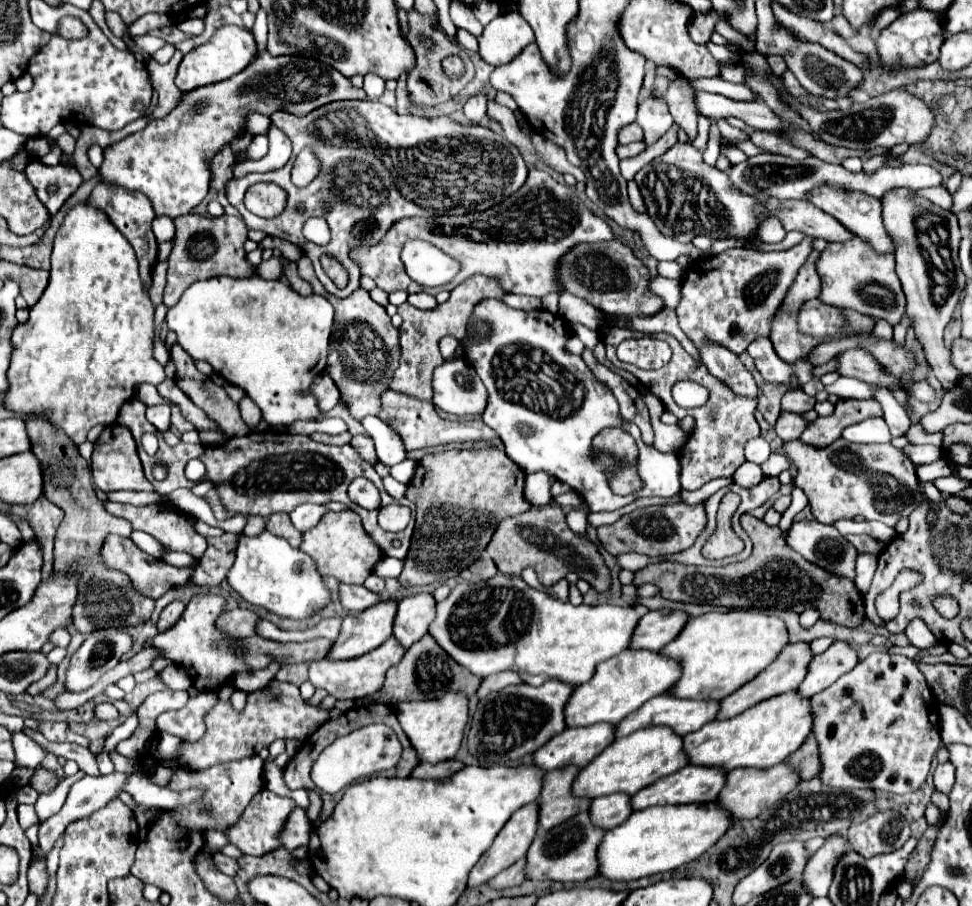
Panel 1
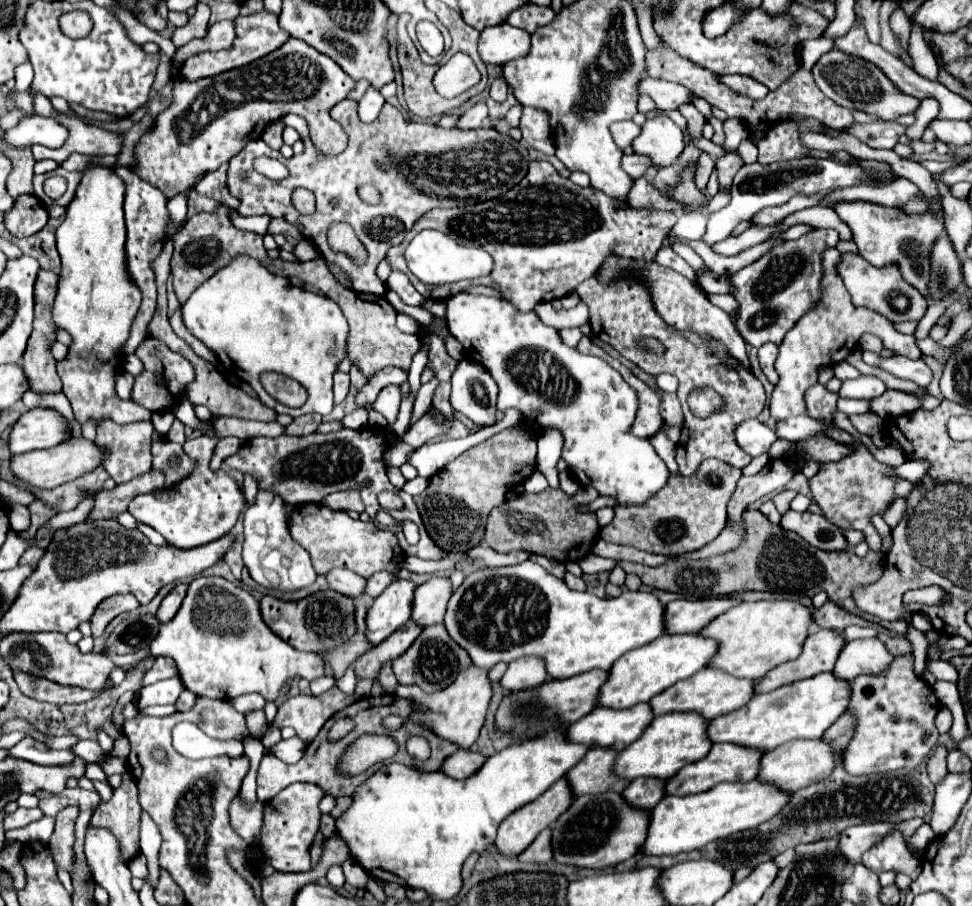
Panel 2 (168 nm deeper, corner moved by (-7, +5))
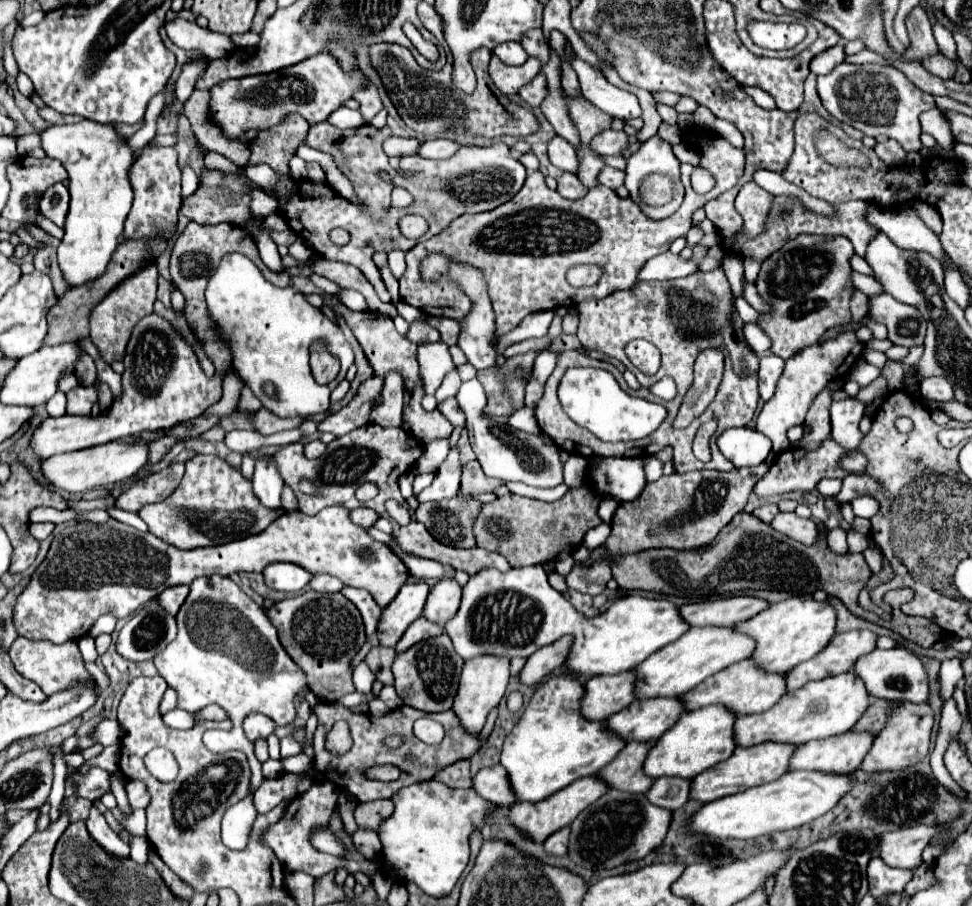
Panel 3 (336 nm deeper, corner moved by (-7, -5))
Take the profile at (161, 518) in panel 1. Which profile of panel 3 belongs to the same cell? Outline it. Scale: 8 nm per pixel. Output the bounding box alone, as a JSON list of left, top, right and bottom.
[138,454,280,550]

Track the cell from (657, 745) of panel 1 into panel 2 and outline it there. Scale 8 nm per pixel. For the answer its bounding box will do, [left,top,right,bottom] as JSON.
[614,712,714,780]

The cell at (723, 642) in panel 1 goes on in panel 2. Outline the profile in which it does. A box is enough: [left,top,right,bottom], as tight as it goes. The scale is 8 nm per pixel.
[700,600,812,680]

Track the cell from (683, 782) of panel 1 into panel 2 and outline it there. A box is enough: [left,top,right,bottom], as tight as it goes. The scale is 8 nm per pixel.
[666,744,764,796]

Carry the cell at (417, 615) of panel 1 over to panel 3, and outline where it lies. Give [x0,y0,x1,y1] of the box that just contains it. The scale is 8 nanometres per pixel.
[422,578,462,628]

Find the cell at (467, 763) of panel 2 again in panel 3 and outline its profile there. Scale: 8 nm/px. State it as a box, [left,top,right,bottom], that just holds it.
[472,764,514,804]

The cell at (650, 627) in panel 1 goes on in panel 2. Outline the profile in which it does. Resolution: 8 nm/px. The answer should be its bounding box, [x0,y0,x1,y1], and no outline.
[666,598,740,634]

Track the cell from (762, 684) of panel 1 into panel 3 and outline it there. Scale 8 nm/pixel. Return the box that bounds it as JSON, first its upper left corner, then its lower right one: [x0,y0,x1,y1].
[786,630,876,692]

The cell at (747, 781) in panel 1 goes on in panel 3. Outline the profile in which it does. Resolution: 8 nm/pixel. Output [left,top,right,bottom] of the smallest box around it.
[788,732,872,774]

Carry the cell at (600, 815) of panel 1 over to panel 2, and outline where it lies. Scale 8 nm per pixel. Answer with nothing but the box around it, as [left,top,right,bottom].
[622,778,666,810]

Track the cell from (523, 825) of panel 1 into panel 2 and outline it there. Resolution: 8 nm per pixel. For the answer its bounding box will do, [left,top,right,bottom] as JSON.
[496,778,574,856]

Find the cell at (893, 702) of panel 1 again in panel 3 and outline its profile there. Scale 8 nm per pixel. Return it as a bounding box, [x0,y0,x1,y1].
[860,700,934,774]

